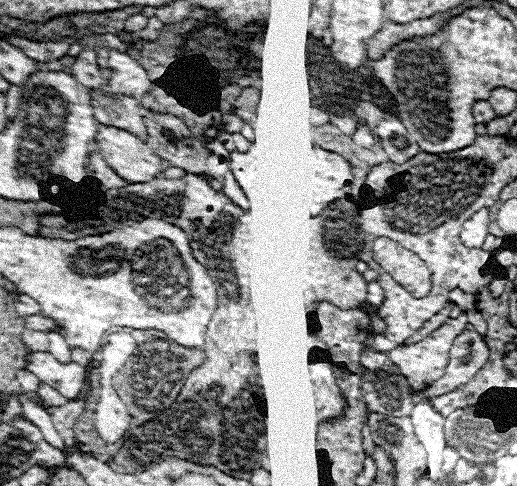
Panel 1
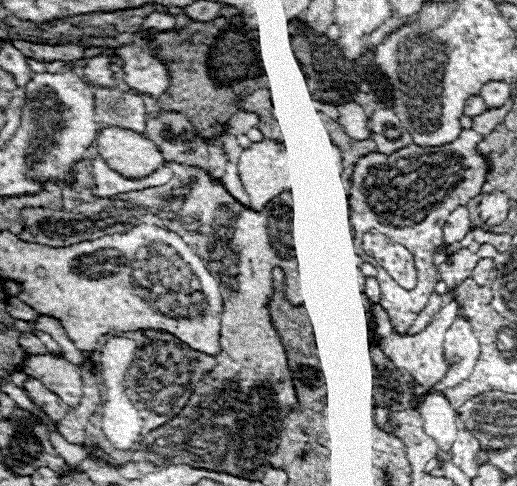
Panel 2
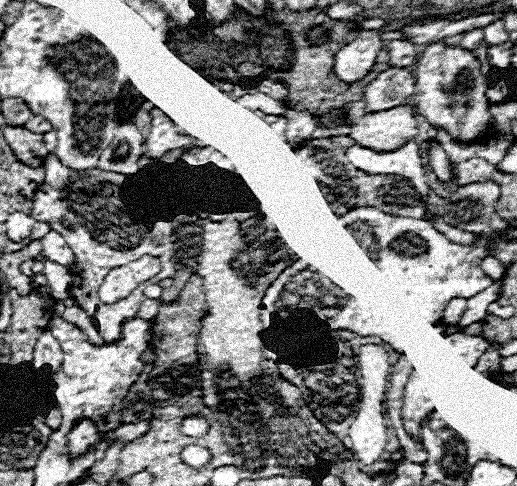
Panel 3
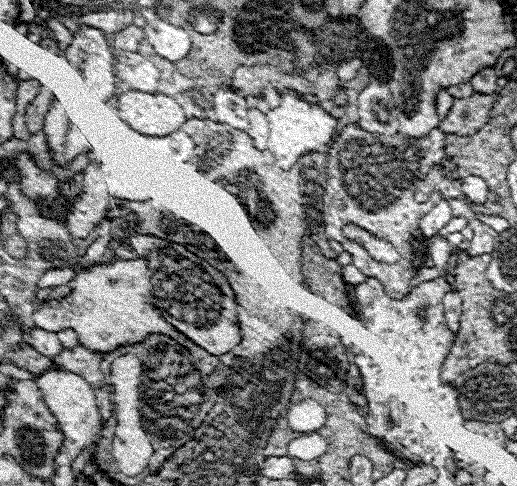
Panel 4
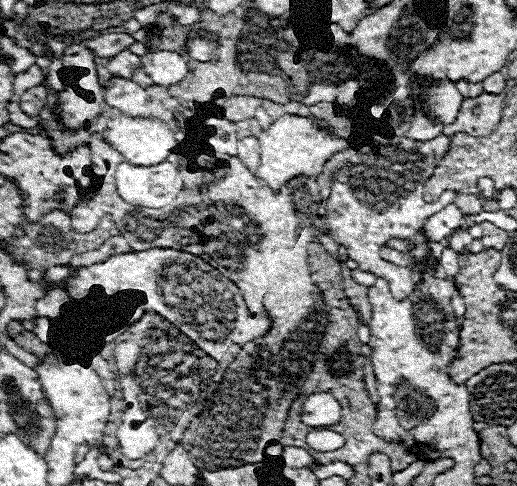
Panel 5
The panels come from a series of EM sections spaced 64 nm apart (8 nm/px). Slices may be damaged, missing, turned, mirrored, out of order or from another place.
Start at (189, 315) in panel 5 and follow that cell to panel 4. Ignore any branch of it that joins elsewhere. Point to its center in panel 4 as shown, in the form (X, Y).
(113, 305)

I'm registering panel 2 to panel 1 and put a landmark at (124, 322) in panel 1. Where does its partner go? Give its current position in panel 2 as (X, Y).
(125, 326)

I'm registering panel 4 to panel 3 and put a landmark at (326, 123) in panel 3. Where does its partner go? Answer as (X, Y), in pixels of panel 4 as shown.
(206, 112)

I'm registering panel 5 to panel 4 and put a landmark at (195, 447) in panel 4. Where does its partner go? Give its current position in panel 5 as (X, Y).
(208, 412)

